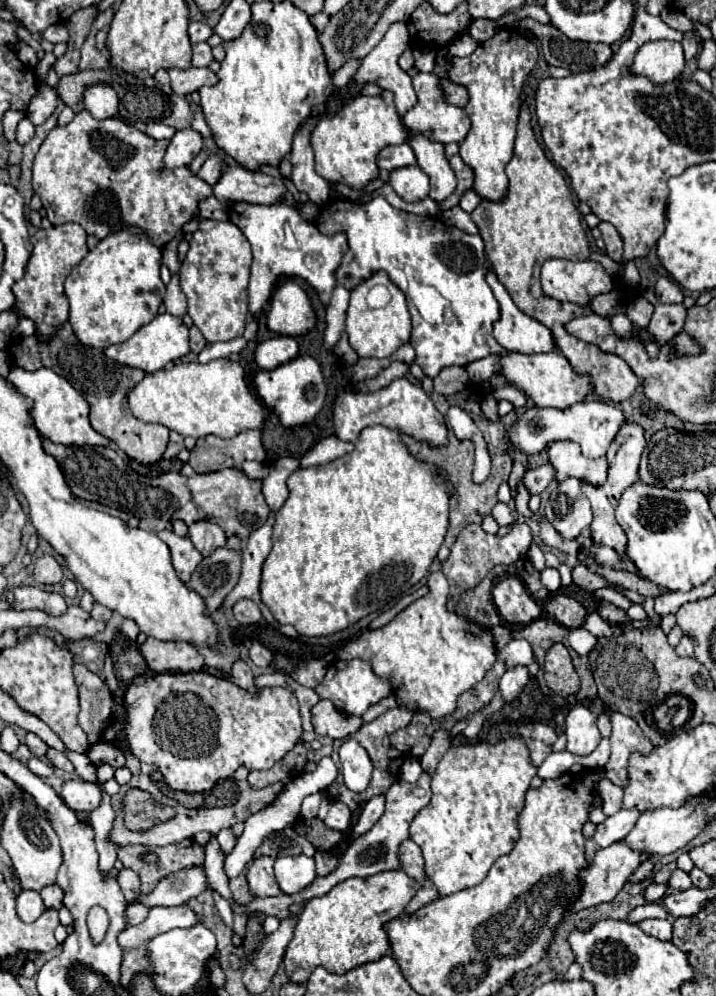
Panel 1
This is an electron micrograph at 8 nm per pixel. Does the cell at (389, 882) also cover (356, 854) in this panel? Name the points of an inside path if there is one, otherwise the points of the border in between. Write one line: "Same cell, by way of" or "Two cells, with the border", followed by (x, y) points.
Two cells, with the border (322, 897), (329, 893), (335, 885), (347, 879), (352, 879), (353, 877), (366, 879), (367, 877), (377, 875), (377, 873), (391, 872), (401, 868)

